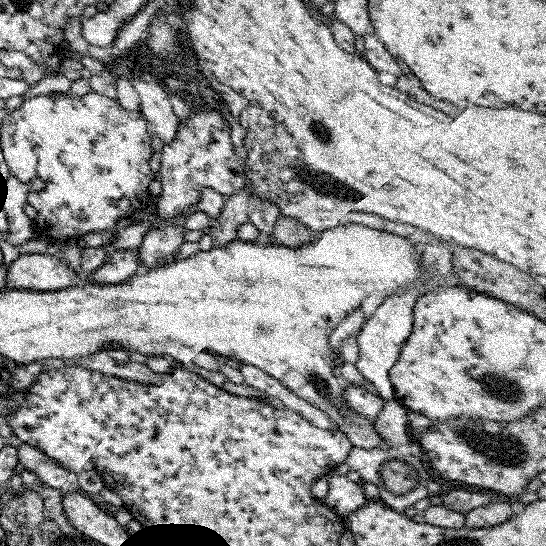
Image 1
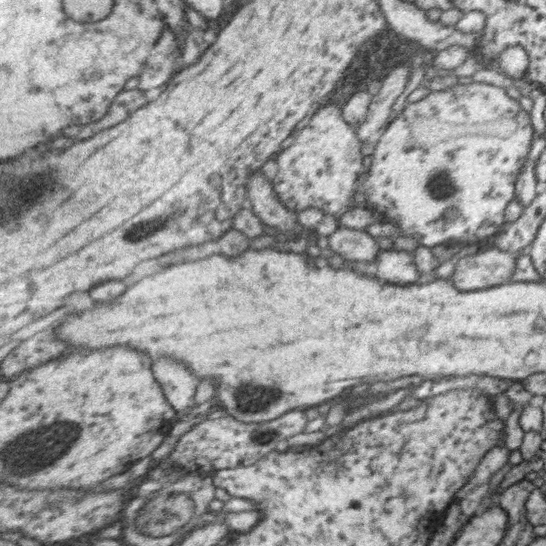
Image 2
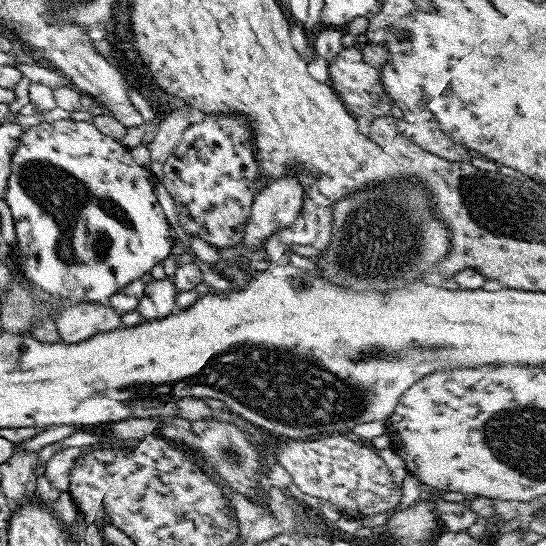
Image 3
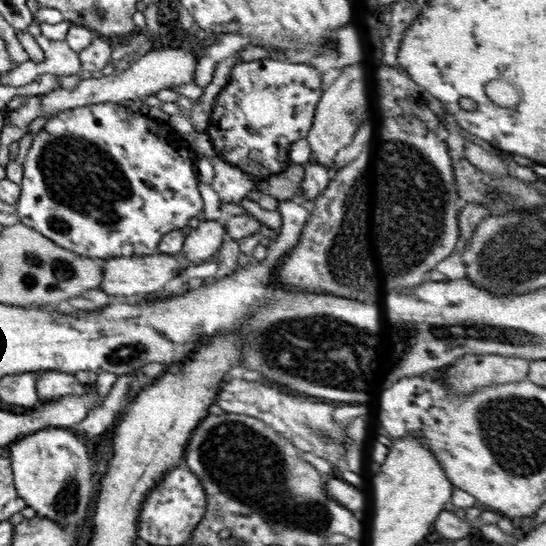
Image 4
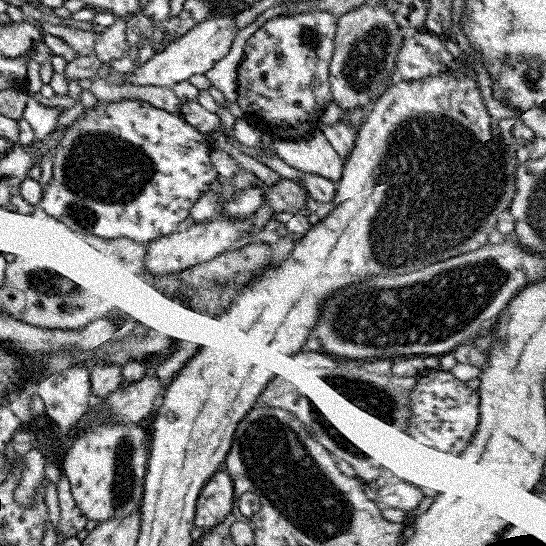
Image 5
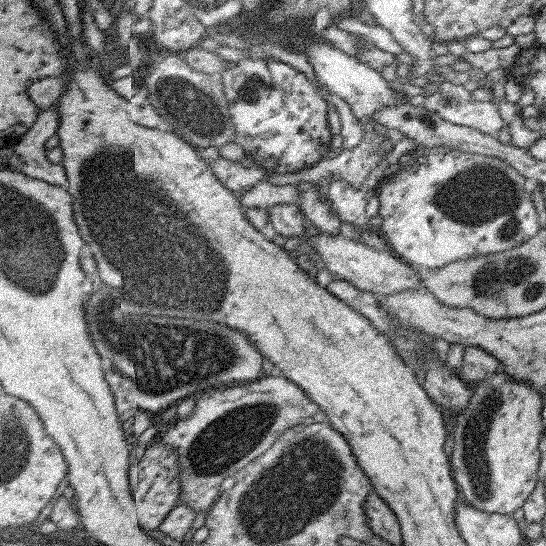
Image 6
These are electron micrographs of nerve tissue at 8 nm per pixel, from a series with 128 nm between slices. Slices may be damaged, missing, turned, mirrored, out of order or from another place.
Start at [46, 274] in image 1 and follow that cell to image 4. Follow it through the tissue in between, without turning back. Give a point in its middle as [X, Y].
[141, 274]

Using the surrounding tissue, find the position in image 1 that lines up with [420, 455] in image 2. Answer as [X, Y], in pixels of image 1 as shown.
[137, 423]

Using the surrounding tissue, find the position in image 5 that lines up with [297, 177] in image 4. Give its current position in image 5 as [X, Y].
[321, 148]

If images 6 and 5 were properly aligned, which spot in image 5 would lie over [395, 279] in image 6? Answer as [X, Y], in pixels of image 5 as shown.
[189, 246]

